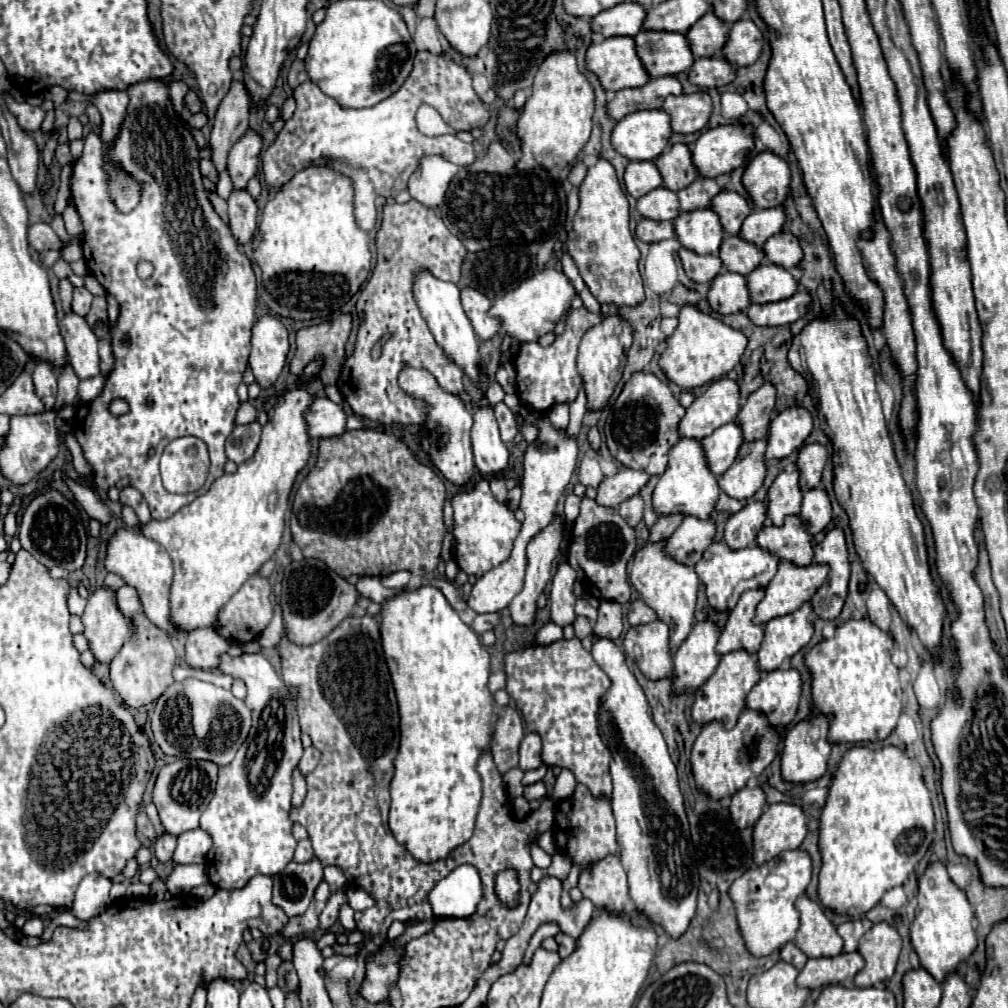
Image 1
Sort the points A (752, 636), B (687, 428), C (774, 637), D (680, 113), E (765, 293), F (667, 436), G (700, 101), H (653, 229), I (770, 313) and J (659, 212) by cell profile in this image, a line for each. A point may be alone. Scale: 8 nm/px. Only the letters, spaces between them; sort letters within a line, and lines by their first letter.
A
B
C
D G
E
F
H
I
J

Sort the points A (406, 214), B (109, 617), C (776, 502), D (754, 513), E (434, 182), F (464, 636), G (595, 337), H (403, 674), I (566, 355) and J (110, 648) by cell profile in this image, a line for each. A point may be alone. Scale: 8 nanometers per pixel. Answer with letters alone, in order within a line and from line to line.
A
B J
C
D
E
F H
G
I

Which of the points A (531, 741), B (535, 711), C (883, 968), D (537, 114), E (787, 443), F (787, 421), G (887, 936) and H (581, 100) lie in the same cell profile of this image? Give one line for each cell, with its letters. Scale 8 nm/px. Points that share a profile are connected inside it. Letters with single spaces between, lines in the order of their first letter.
A
B
C G
D H
E F

